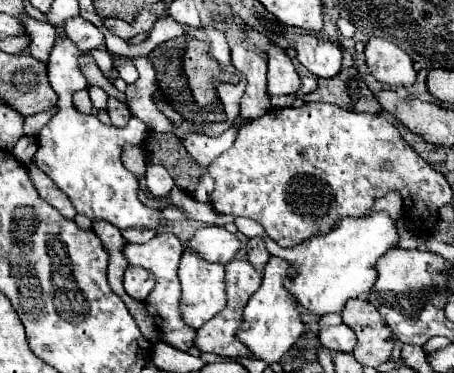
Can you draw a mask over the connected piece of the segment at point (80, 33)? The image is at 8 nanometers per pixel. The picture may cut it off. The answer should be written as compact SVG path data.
M82 16L66 20L64 28L66 28L70 40L74 40L74 44L78 44L78 48L82 52L94 50L94 48L106 50L106 38L104 38L102 30L96 28L94 24L90 24L88 20L84 20Z

